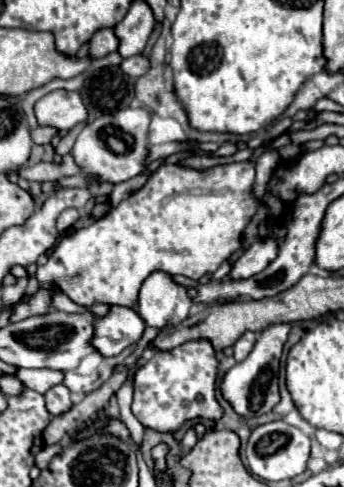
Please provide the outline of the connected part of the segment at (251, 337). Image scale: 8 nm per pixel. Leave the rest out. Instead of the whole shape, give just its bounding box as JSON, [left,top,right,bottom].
[233,332,255,362]

